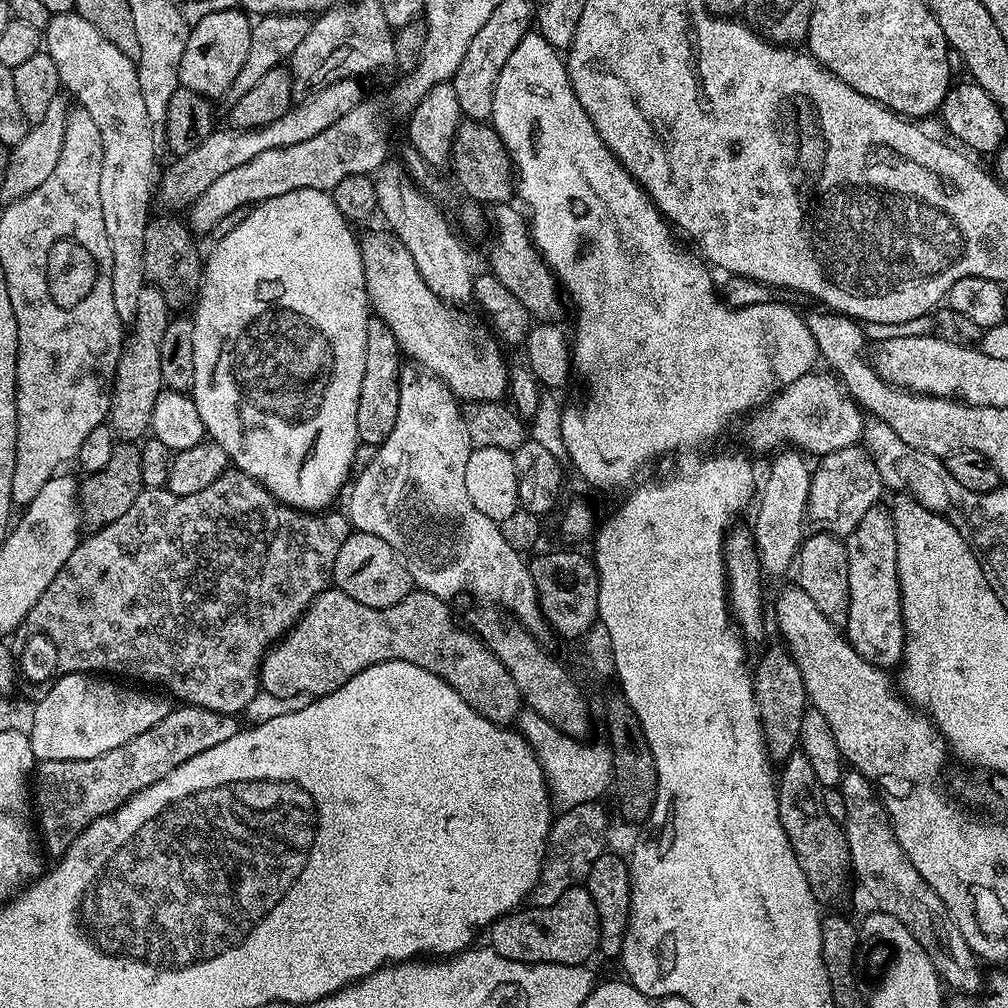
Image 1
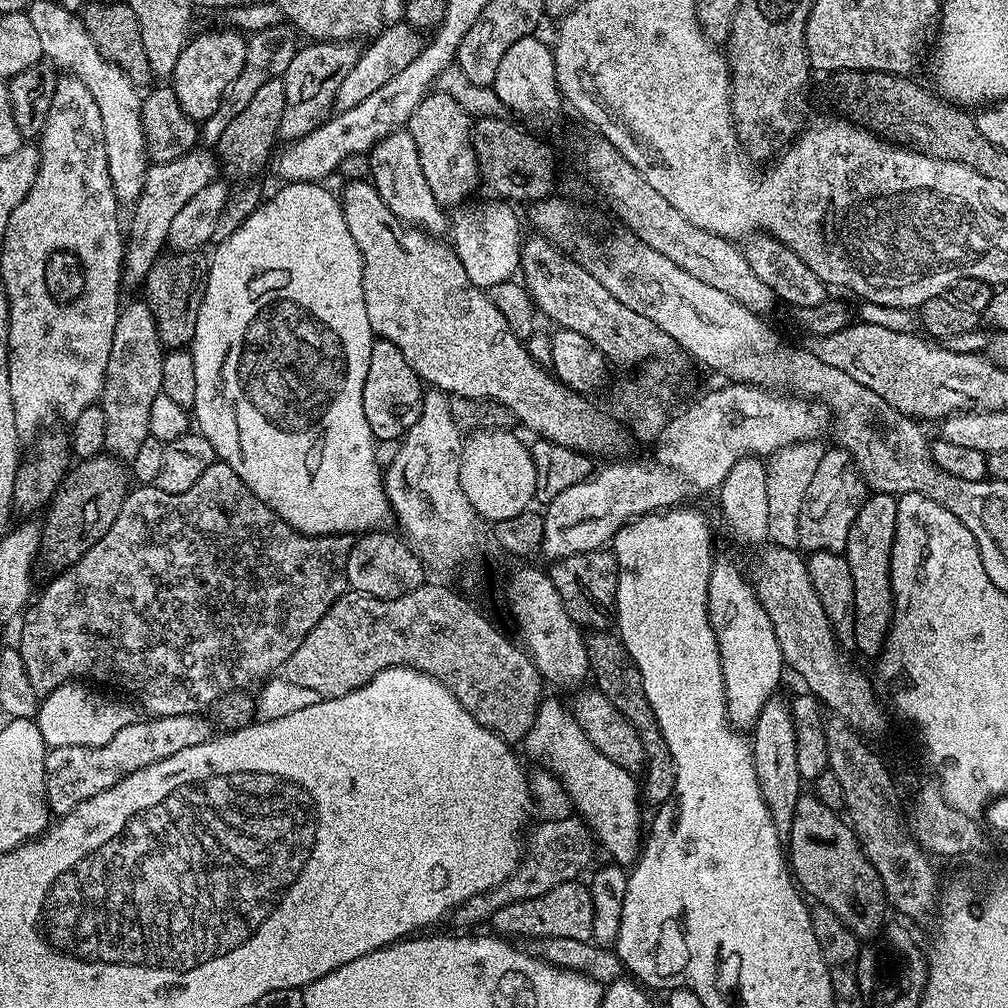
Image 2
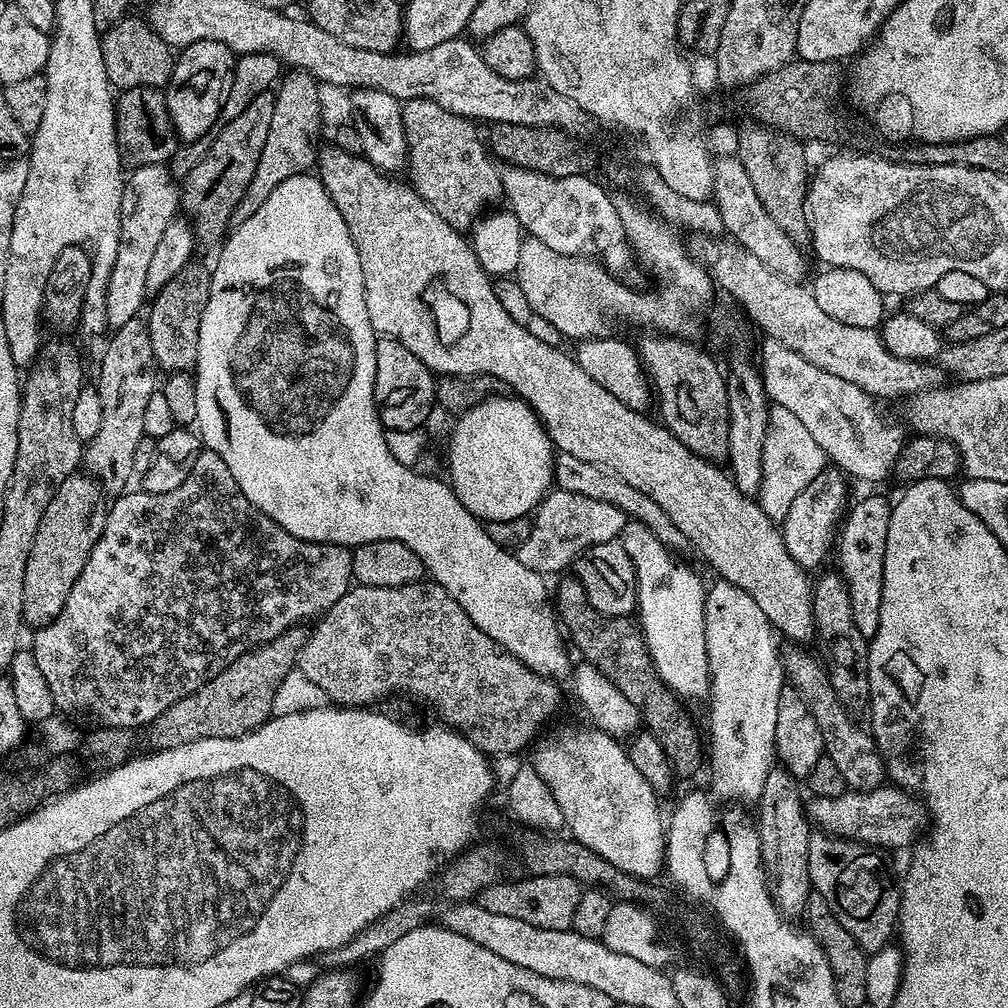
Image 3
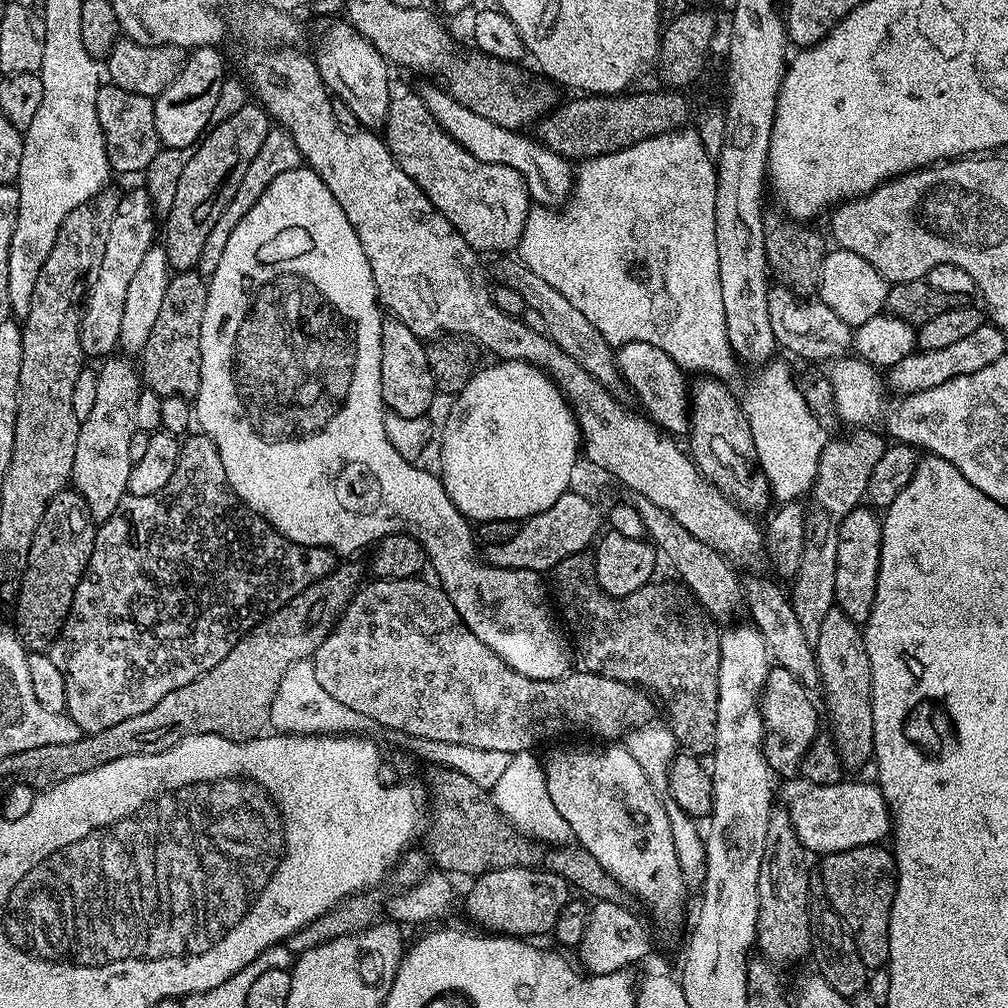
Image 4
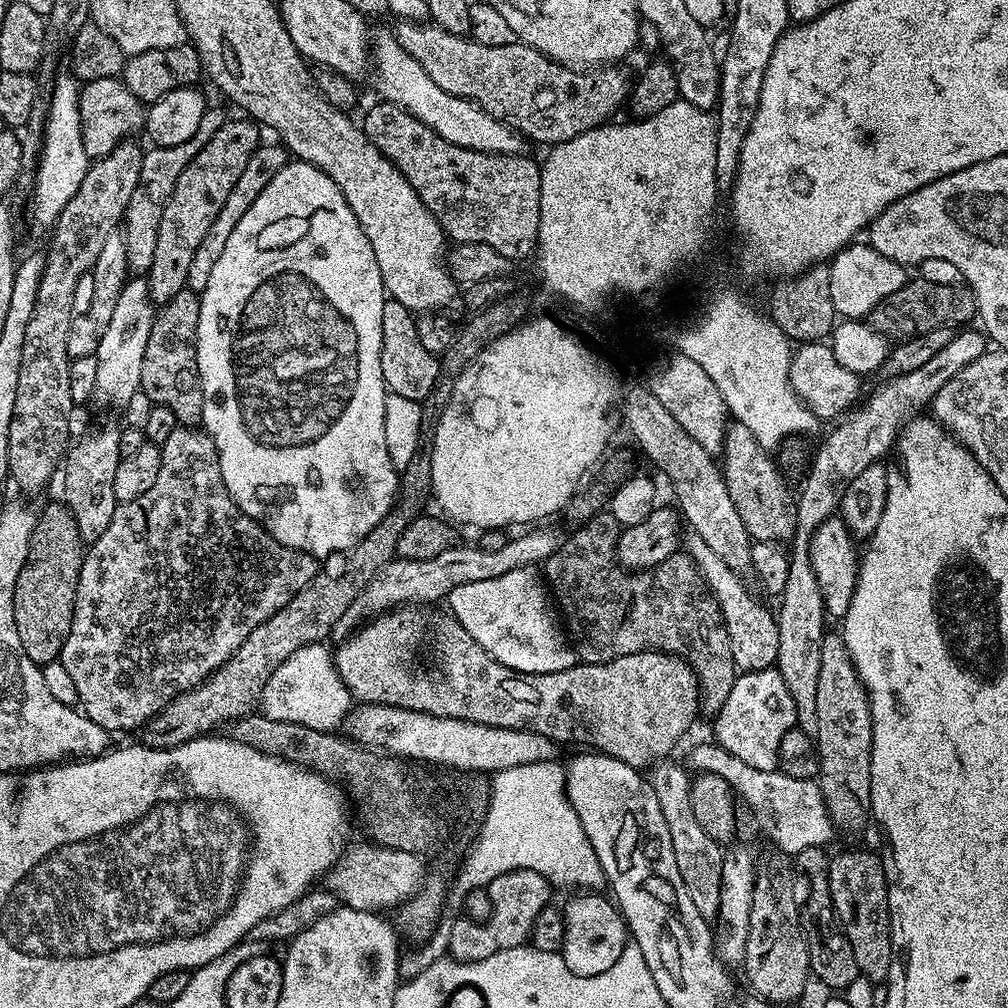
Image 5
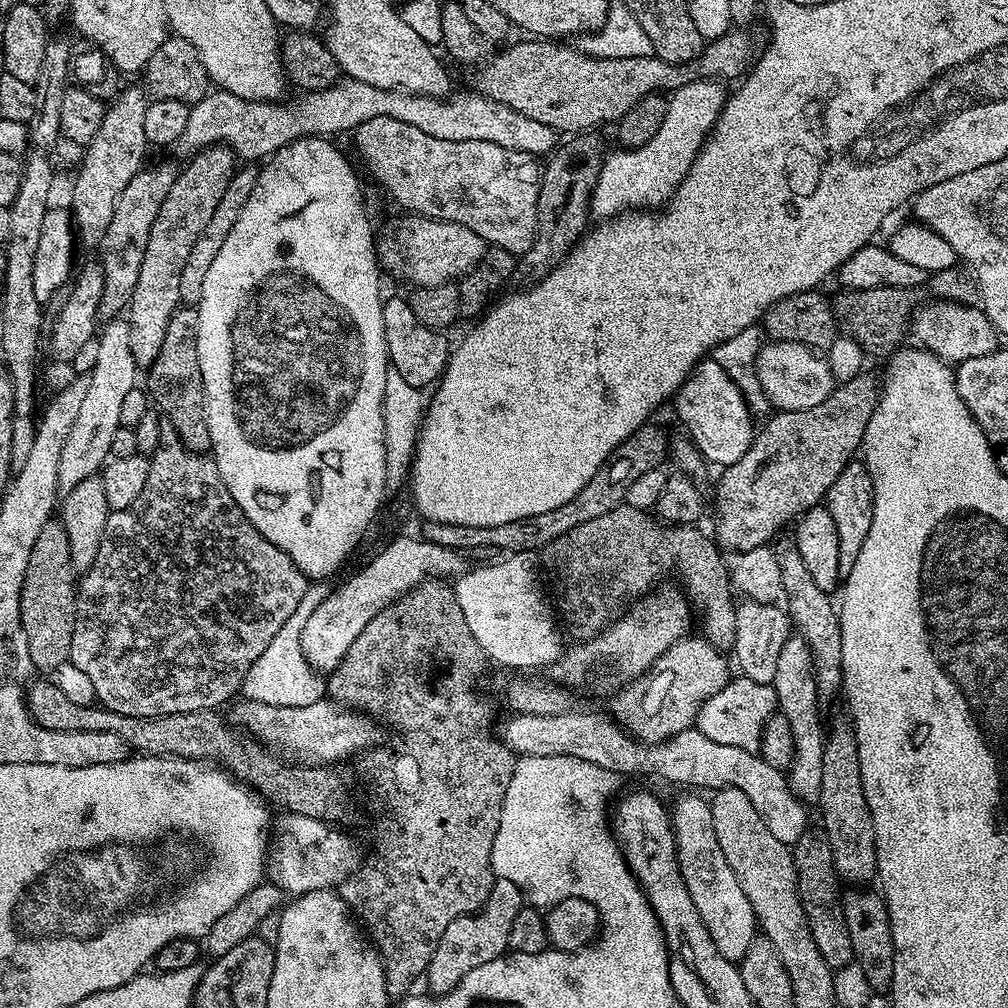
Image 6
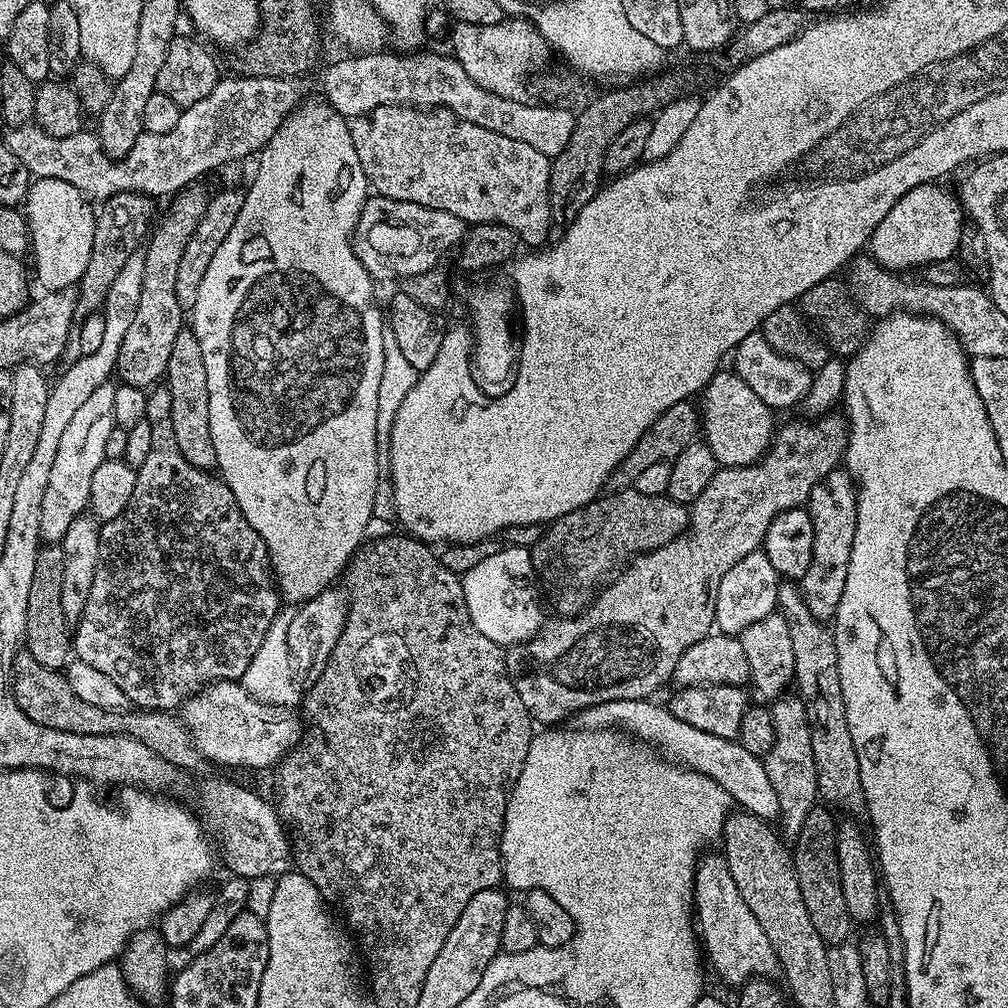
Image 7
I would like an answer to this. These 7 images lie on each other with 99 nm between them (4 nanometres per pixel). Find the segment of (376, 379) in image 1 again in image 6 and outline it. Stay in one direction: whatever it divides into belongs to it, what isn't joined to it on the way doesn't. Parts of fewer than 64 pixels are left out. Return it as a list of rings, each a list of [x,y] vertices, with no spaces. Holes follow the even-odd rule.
[[[402,295],[387,297],[384,300],[384,333],[391,367],[410,386],[421,390],[427,389],[427,384],[435,385],[444,374],[450,355],[450,343],[443,331],[422,326],[418,318],[414,318],[414,310],[408,305],[407,299]]]

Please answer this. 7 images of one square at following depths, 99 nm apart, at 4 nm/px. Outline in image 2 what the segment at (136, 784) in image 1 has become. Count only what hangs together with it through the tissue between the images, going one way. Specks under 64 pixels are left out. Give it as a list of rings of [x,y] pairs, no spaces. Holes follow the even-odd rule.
[[[200,714],[140,718],[136,723],[118,730],[118,734],[110,738],[110,742],[97,748],[62,746],[51,749],[44,758],[47,807],[57,817],[65,816],[82,802],[110,790],[118,781],[125,780],[130,773],[142,770],[162,758],[170,758],[170,754],[178,754],[178,750],[186,750],[190,746],[198,746],[212,739],[214,729],[204,718]]]

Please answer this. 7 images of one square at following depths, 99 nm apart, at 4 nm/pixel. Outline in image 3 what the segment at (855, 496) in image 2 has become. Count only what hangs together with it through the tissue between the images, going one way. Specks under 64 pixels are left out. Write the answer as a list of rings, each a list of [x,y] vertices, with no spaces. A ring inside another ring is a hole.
[[[828,466],[825,467],[824,472],[818,474],[818,478],[814,478],[814,482],[810,482],[810,486],[806,486],[806,490],[802,490],[802,494],[798,494],[798,498],[794,498],[794,502],[790,502],[790,510],[787,511],[786,518],[779,525],[779,529],[786,542],[786,550],[790,558],[794,558],[794,562],[798,562],[800,568],[819,569],[828,547],[831,544],[833,547],[842,513],[849,503],[847,483],[849,484],[849,481],[839,468]]]

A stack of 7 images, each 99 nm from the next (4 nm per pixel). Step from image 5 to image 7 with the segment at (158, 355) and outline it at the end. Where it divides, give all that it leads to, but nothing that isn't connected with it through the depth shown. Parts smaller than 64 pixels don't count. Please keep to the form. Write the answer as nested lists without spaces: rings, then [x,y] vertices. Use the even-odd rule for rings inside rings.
[[[181,330],[174,338],[170,362],[164,371],[166,390],[170,394],[170,419],[174,421],[174,442],[182,450],[182,458],[190,466],[212,470],[216,468],[214,438],[210,438],[210,390],[206,386],[206,366],[202,362],[202,346],[195,332]]]

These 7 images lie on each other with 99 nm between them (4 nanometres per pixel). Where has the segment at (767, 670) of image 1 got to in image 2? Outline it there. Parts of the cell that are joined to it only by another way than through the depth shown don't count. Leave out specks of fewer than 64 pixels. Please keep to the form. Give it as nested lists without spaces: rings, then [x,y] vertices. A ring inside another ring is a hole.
[[[780,694],[769,697],[762,706],[755,724],[750,729],[750,743],[754,770],[758,774],[758,782],[762,790],[762,798],[772,815],[772,821],[777,831],[786,834],[794,818],[794,806],[802,795],[802,781],[798,770],[798,742],[794,730],[792,706]]]

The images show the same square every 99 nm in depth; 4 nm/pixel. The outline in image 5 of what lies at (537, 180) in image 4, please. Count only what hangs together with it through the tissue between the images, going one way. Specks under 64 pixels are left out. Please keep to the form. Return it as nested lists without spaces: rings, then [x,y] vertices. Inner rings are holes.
[[[391,31],[380,32],[370,40],[370,76],[376,79],[376,88],[380,91],[381,101],[406,110],[418,122],[430,126],[434,134],[446,138],[446,142],[454,142],[454,146],[462,146],[466,150],[489,152],[495,156],[519,156],[525,151],[525,137],[515,132],[508,124],[498,118],[486,114],[486,110],[478,107],[474,101],[454,94],[446,94],[406,50],[396,41]]]

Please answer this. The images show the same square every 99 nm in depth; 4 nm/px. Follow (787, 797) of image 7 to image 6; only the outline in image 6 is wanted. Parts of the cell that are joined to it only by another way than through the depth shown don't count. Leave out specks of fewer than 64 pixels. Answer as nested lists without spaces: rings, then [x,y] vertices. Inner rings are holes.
[[[789,635],[788,641],[778,654],[778,666],[774,669],[772,684],[776,689],[776,702],[779,715],[790,722],[790,730],[794,733],[794,758],[786,769],[788,785],[798,799],[805,802],[816,802],[822,790],[822,750],[826,735],[825,725],[820,725],[820,707],[822,702],[816,695],[816,679],[812,655],[801,636]]]

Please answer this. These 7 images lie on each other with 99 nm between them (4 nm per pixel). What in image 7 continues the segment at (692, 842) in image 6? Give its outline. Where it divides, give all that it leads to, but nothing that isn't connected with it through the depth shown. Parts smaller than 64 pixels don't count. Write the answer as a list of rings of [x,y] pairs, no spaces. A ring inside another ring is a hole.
[[[701,855],[696,864],[694,893],[694,920],[707,963],[709,960],[713,970],[733,986],[753,978],[775,977],[780,959],[774,954],[774,946],[770,946],[770,938],[766,938],[766,930],[762,930],[758,918],[750,914],[750,906],[742,902],[742,894],[738,894],[738,886],[734,886],[734,878],[723,855],[708,855]]]

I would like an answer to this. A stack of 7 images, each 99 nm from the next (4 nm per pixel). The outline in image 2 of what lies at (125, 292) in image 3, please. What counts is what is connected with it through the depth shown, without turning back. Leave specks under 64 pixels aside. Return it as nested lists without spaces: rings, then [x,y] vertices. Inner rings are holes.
[[[193,150],[182,158],[174,158],[174,162],[152,164],[146,174],[146,182],[142,186],[142,194],[136,199],[132,212],[132,226],[126,232],[126,249],[124,252],[124,271],[122,280],[125,285],[139,289],[148,279],[150,270],[165,251],[170,222],[178,215],[178,210],[202,190],[202,186],[213,183],[217,179],[218,160],[211,151]]]

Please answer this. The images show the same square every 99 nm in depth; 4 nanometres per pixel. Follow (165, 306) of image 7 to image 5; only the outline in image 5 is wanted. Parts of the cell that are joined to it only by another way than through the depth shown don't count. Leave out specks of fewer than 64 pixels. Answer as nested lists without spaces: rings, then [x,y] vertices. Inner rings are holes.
[[[228,118],[210,142],[195,155],[194,160],[178,178],[176,189],[162,210],[154,260],[146,273],[148,295],[151,296],[153,305],[161,306],[170,302],[174,294],[188,286],[186,274],[190,274],[190,261],[194,259],[198,246],[202,246],[202,238],[206,238],[206,230],[210,230],[210,222],[218,218],[222,202],[226,202],[230,190],[234,190],[234,182],[242,178],[242,170],[246,170],[250,154],[254,154],[254,150],[261,147],[261,125],[251,118],[240,119],[244,120]]]

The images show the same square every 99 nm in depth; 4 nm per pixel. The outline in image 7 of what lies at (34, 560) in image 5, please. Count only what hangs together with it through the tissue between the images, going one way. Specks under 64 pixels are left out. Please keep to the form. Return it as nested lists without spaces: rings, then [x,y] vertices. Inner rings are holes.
[[[59,543],[43,545],[34,562],[34,578],[30,582],[30,598],[26,598],[26,630],[24,644],[26,651],[42,666],[57,670],[67,665],[74,652],[74,632],[66,614],[62,614],[62,573],[66,566]]]

